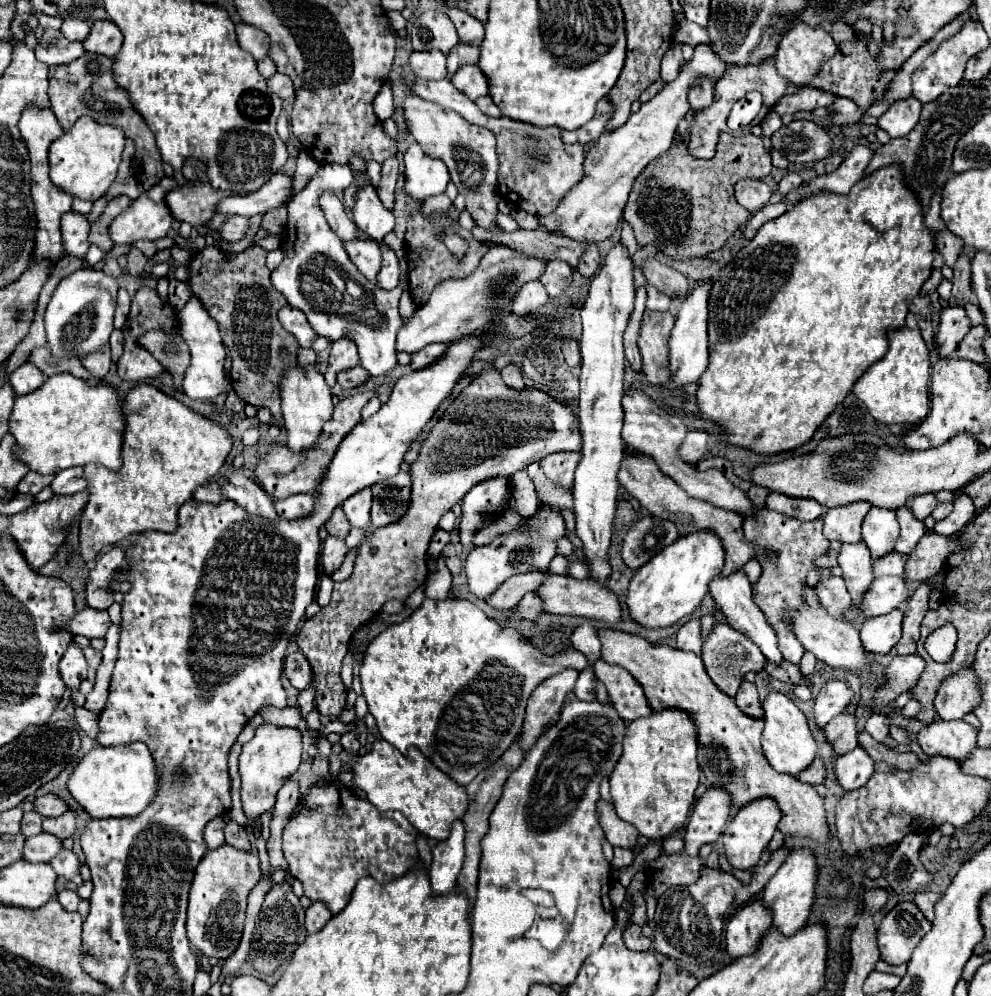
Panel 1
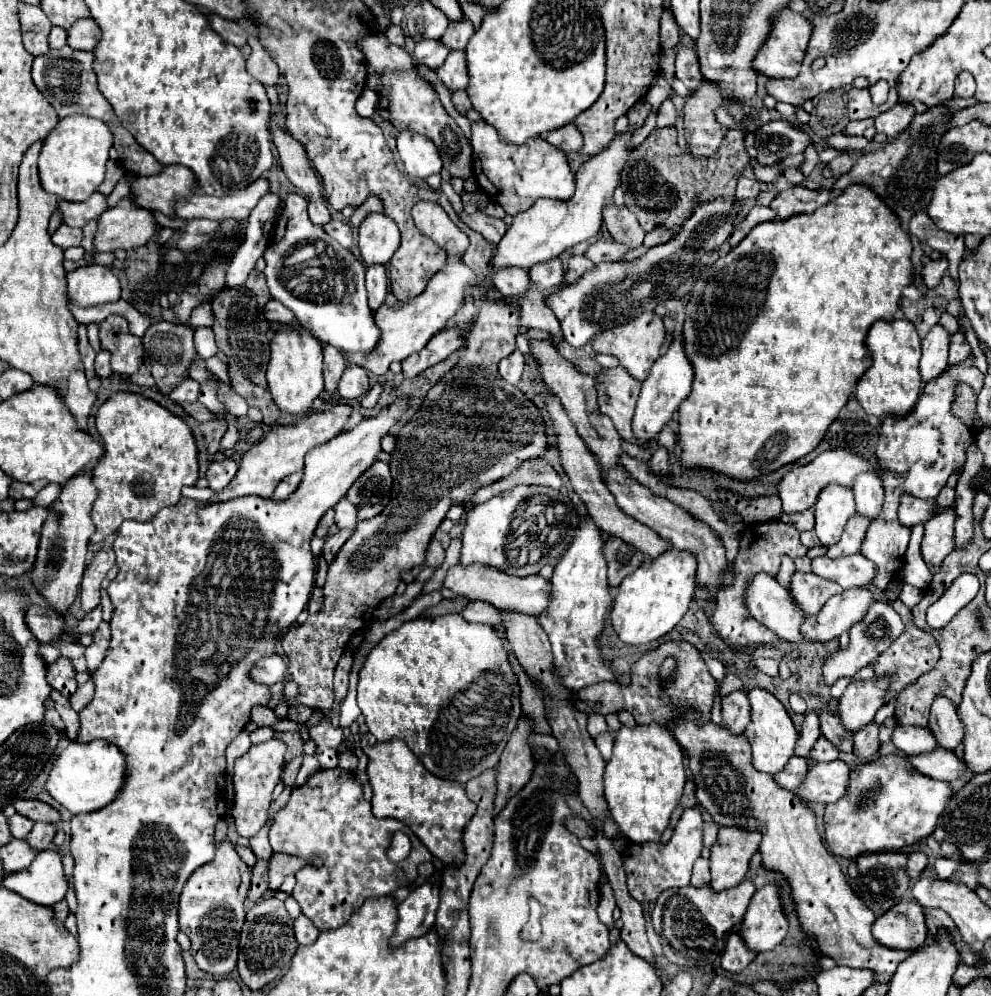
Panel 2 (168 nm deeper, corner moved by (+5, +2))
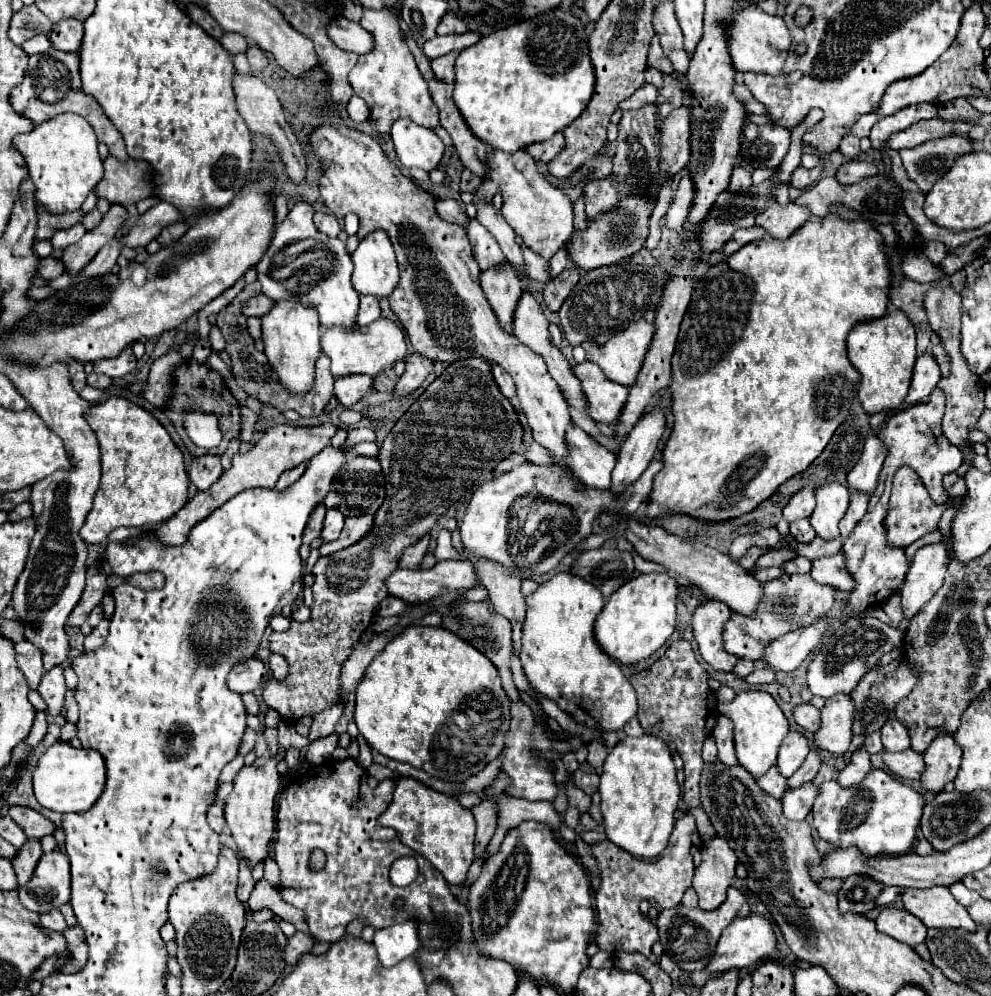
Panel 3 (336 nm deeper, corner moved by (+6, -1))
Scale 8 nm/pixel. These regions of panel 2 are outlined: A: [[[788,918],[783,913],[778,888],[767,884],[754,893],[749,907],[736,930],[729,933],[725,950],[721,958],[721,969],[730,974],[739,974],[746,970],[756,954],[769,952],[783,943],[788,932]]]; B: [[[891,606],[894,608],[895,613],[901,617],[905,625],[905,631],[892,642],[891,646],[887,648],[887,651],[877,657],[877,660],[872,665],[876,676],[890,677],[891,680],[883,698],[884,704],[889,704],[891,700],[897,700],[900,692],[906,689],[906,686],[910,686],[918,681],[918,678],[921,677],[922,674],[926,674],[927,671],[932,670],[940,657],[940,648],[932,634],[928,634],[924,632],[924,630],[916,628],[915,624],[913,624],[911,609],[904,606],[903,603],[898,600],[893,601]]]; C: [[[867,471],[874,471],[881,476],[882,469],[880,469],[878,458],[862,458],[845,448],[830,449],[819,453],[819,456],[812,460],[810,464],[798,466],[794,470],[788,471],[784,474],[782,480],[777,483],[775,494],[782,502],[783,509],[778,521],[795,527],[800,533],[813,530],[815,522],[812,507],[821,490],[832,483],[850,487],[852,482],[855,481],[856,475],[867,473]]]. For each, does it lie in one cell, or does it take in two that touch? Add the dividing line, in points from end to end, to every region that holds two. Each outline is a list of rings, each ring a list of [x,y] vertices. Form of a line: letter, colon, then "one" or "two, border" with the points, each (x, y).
A: two, border (735, 930), (743, 943), (752, 952), (756, 953)
B: one
C: two, border (811, 509), (805, 509), (802, 512), (783, 513)

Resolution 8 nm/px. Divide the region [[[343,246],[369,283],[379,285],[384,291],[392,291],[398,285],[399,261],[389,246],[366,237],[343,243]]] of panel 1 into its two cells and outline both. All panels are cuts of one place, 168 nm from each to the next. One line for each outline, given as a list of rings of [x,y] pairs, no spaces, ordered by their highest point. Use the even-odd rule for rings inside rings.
[[[366,237],[343,243],[352,263],[356,264],[361,275],[374,285],[379,285],[379,273],[380,268],[382,268],[383,256],[381,245],[376,240]]]
[[[382,244],[382,268],[379,273],[379,288],[384,291],[392,291],[398,285],[401,270],[399,269],[399,261],[392,249]]]

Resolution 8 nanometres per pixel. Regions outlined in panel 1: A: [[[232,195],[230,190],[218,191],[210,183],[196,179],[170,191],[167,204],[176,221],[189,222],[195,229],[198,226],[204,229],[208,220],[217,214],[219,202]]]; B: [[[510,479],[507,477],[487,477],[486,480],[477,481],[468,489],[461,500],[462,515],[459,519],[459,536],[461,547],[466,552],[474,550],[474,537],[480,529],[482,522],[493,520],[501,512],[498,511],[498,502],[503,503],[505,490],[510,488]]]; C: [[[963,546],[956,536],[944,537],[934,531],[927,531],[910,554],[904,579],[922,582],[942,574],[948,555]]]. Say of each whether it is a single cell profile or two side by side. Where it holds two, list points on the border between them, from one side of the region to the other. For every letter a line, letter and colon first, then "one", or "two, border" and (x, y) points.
A: one
B: one
C: one

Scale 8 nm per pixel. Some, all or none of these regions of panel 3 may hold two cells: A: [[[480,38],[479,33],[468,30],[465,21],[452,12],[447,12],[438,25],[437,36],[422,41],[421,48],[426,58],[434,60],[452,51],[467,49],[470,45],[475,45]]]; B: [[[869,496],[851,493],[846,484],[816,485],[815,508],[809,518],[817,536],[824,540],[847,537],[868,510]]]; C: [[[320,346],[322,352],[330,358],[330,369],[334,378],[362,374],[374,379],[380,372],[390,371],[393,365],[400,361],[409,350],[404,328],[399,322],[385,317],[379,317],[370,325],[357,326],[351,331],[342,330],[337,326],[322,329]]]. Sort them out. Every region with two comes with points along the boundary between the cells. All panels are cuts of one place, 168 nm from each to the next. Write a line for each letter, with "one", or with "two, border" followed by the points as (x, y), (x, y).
A: two, border (468, 30), (461, 33), (437, 36)
B: two, border (851, 493), (849, 504), (838, 523), (840, 536)
C: one

